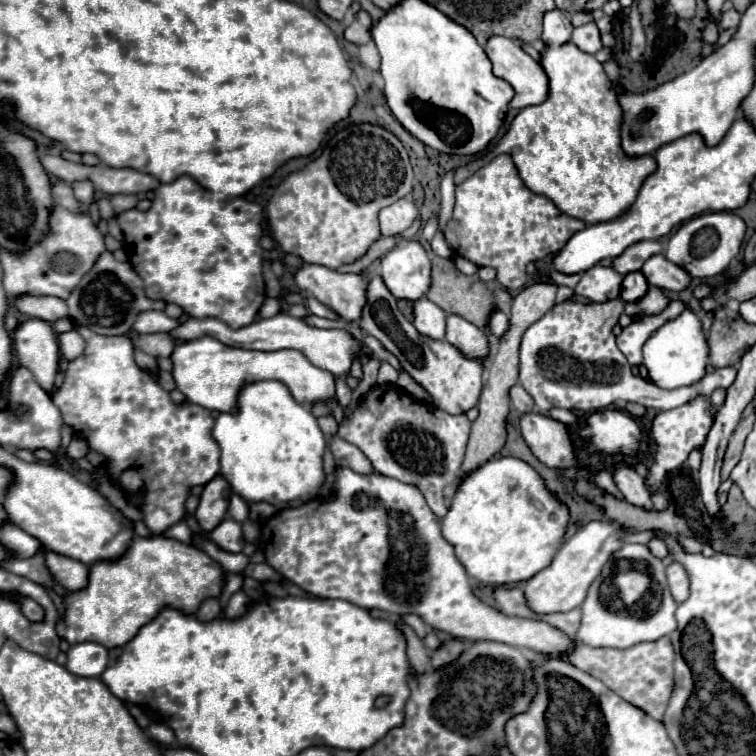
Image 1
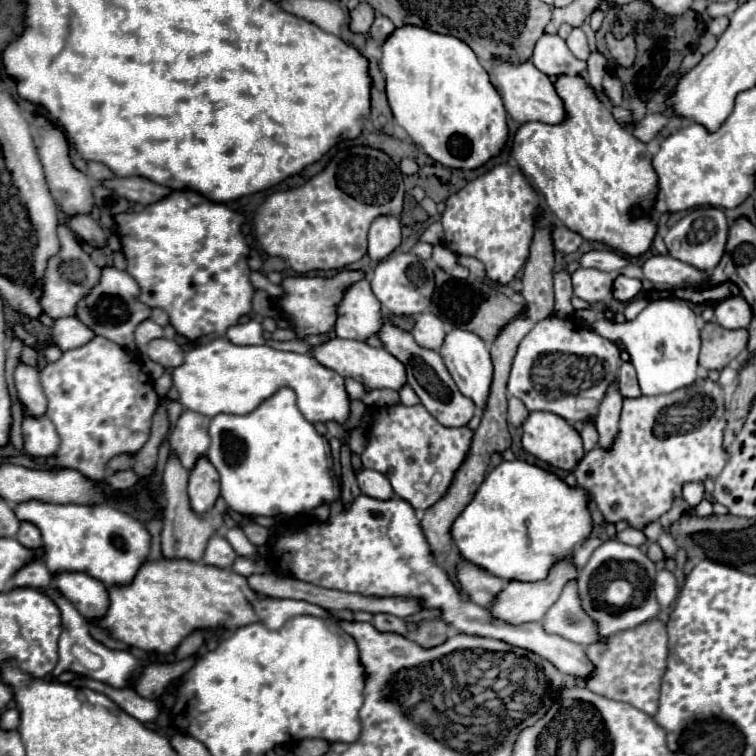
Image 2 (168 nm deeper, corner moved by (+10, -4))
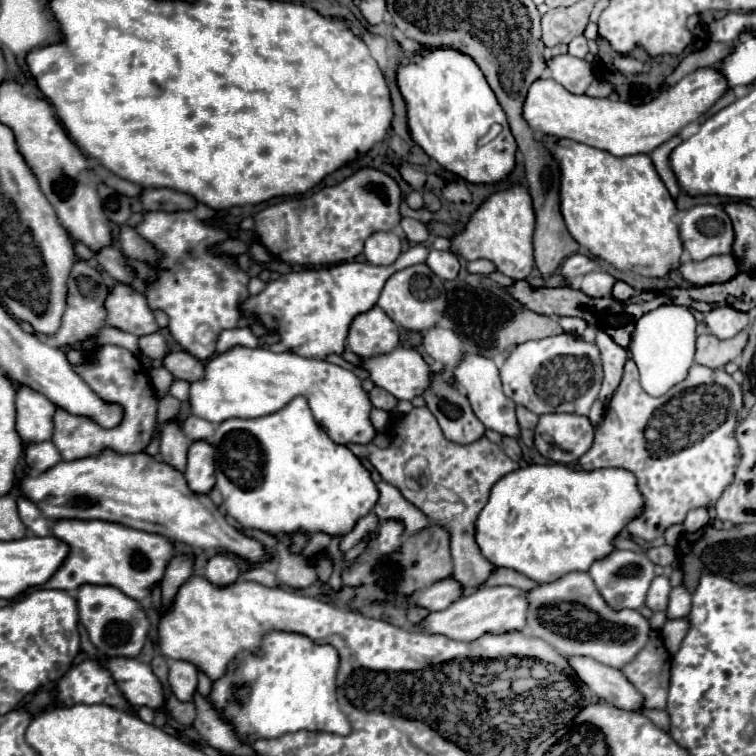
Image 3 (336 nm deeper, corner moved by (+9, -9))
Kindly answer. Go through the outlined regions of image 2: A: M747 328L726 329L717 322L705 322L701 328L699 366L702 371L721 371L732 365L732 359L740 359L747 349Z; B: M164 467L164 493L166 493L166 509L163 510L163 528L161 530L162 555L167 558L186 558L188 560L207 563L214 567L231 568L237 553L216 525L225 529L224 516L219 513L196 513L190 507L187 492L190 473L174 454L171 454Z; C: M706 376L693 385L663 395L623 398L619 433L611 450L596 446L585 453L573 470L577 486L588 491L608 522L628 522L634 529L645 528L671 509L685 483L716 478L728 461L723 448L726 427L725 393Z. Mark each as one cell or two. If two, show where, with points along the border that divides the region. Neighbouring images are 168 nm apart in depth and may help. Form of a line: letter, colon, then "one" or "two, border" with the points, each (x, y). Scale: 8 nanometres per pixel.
A: one
B: two, border (220, 532), (213, 533), (207, 540), (202, 560)
C: one

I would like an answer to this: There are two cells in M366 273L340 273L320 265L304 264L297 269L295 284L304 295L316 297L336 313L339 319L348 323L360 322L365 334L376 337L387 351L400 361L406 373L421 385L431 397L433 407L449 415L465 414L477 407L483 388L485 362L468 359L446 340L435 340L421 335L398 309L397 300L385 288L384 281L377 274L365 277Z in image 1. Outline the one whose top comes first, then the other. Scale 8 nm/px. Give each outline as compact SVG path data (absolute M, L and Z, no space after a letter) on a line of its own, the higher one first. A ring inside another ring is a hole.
M304 264L297 269L295 284L304 295L316 297L321 304L326 305L336 313L339 319L348 323L360 322L362 312L367 305L367 291L370 277L366 273L340 273L338 270L327 269L320 265Z
M377 274L370 277L360 327L365 334L376 337L387 351L393 353L400 361L406 373L421 385L431 397L433 407L449 413L449 415L465 414L469 409L477 407L483 388L485 362L468 359L446 340L435 340L421 335L398 309L397 300L385 288L384 281Z

